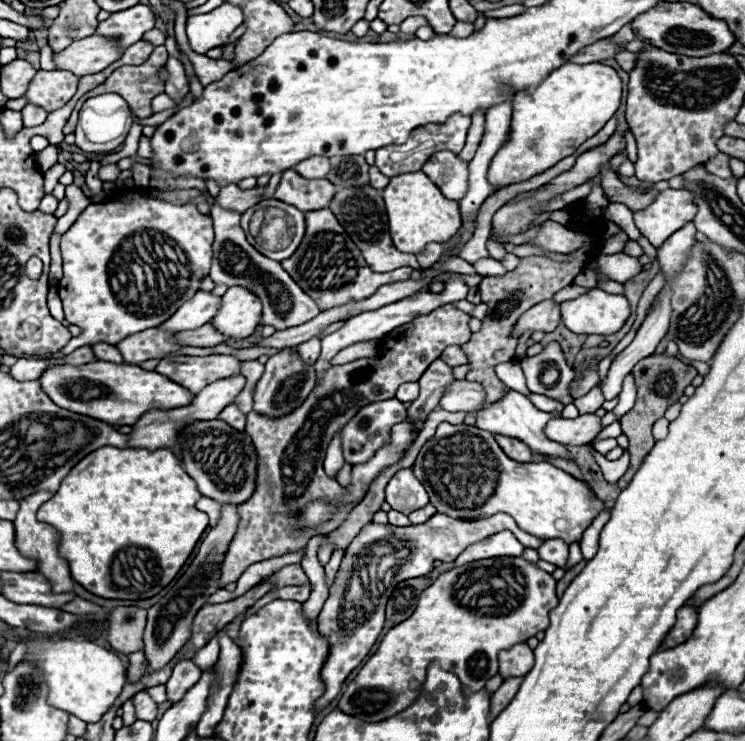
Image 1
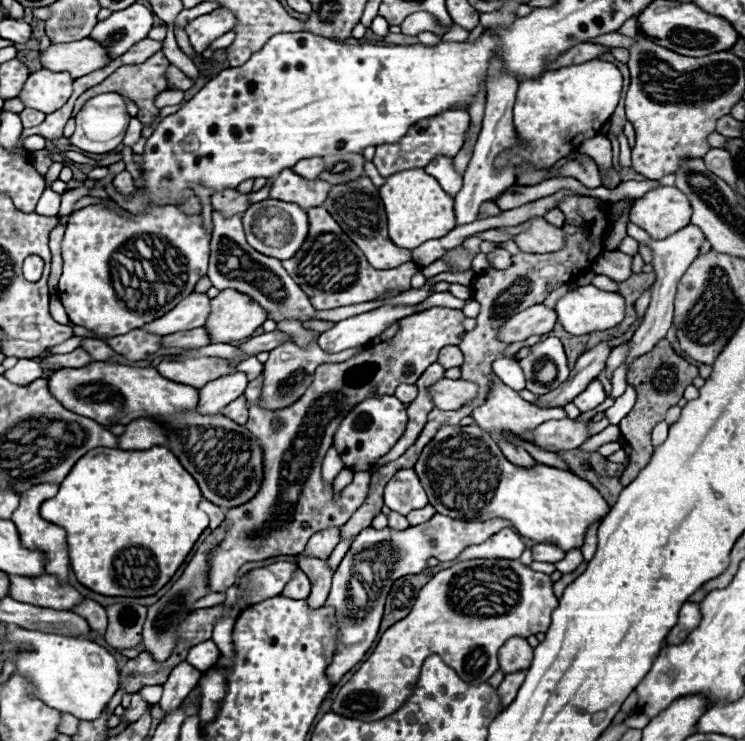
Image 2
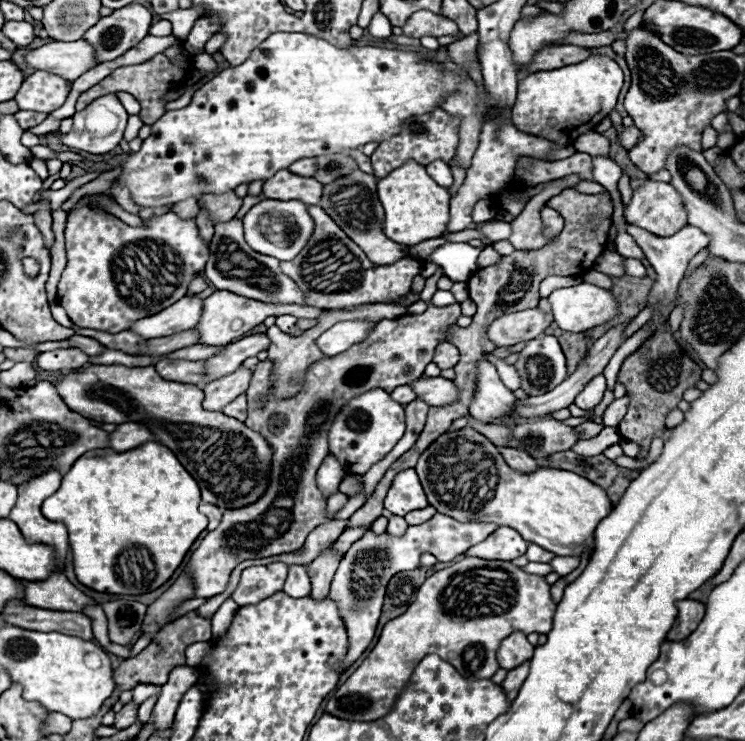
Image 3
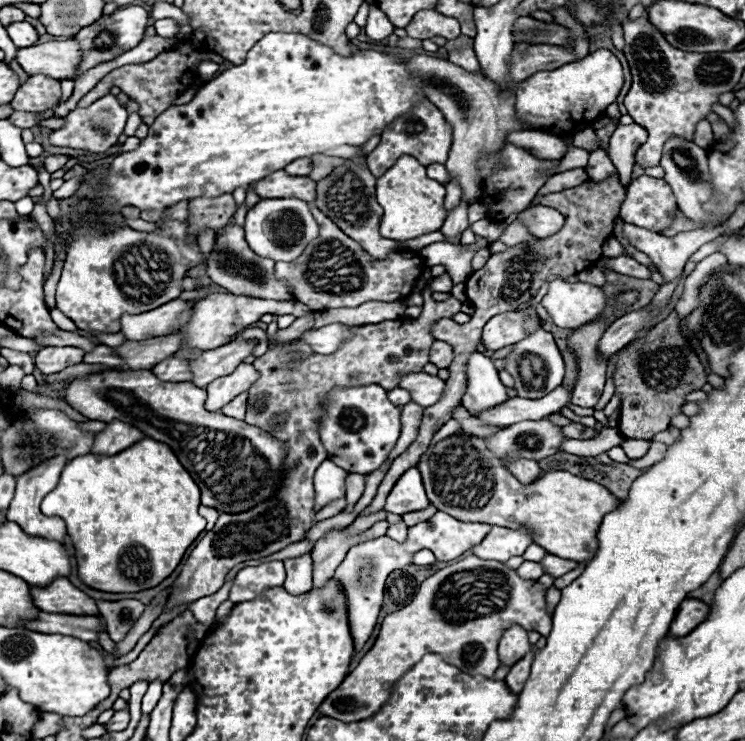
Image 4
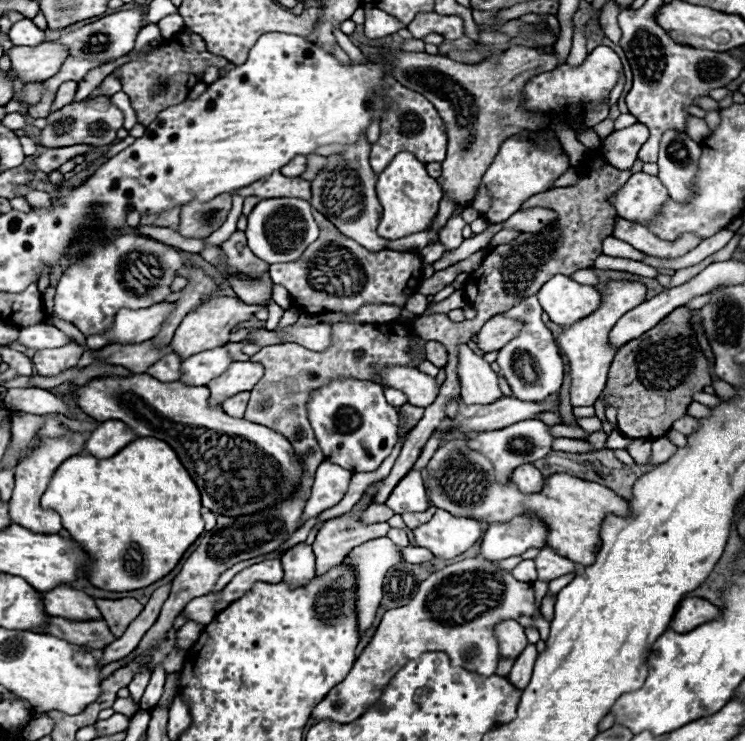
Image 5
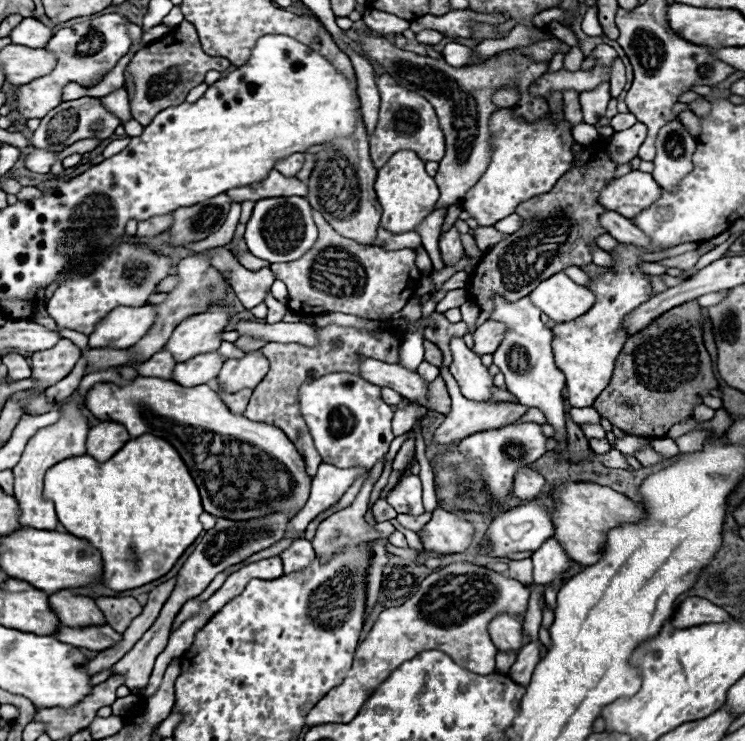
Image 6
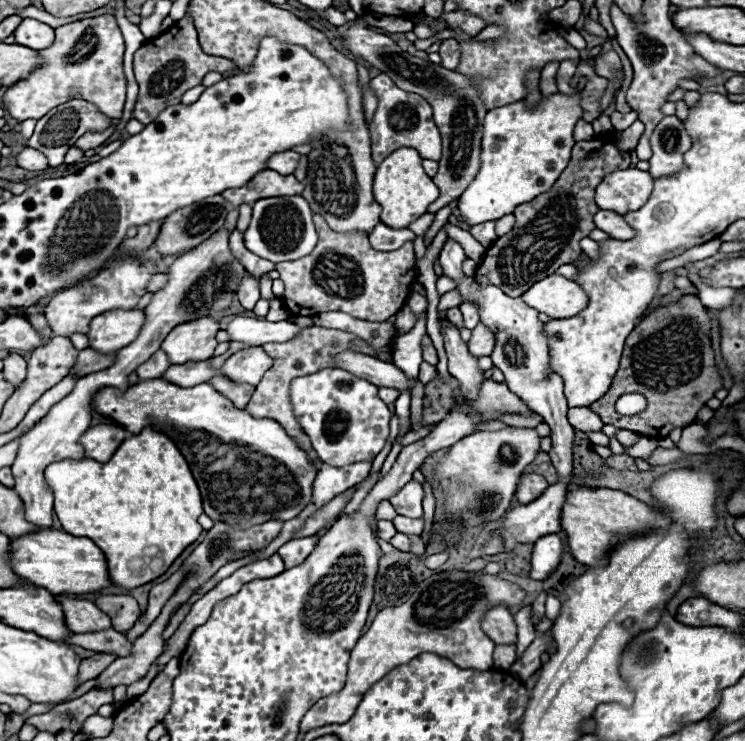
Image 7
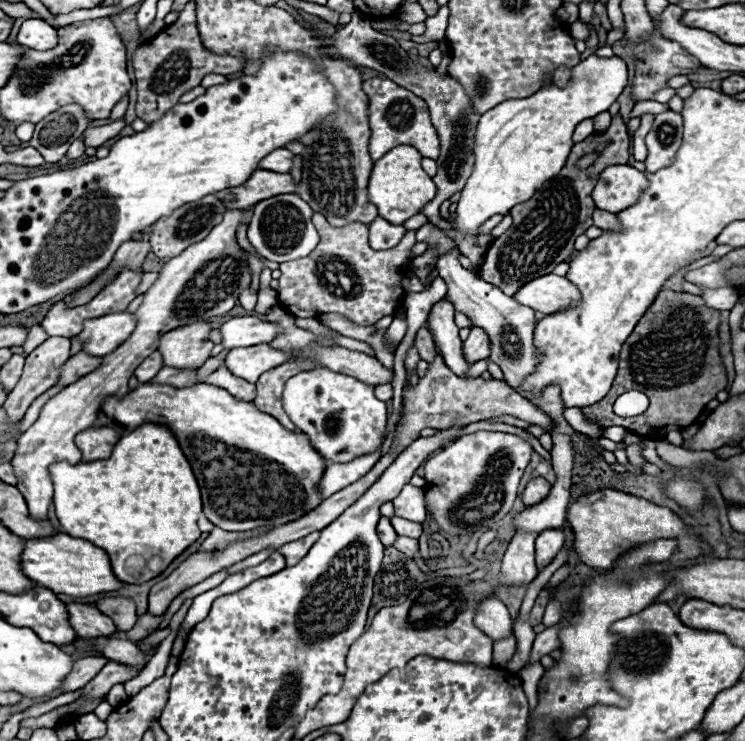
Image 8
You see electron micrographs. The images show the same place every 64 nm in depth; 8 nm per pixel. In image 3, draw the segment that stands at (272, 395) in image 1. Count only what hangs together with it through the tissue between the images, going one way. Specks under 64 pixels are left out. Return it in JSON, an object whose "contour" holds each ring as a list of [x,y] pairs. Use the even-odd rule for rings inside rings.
{"contour":[[[318,322],[317,325],[307,331],[299,337],[288,336],[288,334],[284,334],[276,324],[274,326],[270,326],[268,328],[268,338],[272,340],[272,344],[270,344],[270,348],[268,348],[268,356],[272,358],[272,362],[274,362],[274,370],[272,370],[272,378],[274,378],[274,394],[280,398],[288,398],[288,396],[294,396],[298,390],[300,390],[300,380],[304,378],[304,370],[312,364],[312,362],[316,362],[316,360],[320,360],[324,354],[316,348],[314,345],[314,341],[322,332],[322,322]]]}

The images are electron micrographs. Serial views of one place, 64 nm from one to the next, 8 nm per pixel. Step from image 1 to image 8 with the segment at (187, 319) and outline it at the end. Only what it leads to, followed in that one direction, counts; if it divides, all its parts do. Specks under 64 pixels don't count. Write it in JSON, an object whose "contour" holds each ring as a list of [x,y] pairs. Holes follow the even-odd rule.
{"contour":[[[114,312],[84,320],[84,330],[76,338],[82,342],[82,352],[88,352],[90,356],[106,356],[114,352],[134,328],[136,322],[130,312]]]}

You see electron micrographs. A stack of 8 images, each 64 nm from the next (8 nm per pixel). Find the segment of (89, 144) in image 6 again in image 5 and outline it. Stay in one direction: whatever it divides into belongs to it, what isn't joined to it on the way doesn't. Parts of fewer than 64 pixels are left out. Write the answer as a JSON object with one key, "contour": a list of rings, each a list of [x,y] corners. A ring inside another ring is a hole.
{"contour":[[[86,144],[76,146],[76,148],[58,148],[56,152],[54,152],[54,150],[46,150],[46,152],[42,152],[42,154],[36,156],[34,166],[36,166],[40,172],[50,174],[52,170],[60,168],[66,160],[70,160],[70,158],[74,158],[74,156],[80,156],[80,154],[86,154],[86,152],[90,152],[90,150],[92,150],[92,146],[86,146]]]}

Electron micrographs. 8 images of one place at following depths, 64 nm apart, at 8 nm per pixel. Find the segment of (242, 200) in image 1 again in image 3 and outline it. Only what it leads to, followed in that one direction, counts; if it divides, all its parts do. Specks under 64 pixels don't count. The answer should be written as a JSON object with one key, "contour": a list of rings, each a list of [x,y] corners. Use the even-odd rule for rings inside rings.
{"contour":[[[226,192],[226,194],[204,194],[200,200],[198,200],[198,206],[206,208],[208,212],[208,218],[212,224],[218,224],[218,222],[228,222],[236,216],[236,212],[240,210],[242,206],[242,200],[234,194],[234,192]]]}

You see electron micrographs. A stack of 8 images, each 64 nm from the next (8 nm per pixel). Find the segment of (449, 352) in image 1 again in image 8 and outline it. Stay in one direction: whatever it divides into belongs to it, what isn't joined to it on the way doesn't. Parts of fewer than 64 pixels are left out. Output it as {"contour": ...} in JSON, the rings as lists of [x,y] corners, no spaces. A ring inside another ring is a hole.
{"contour":[[[422,326],[422,328],[418,330],[416,340],[414,340],[414,346],[416,346],[420,358],[426,360],[426,362],[430,362],[430,360],[434,358],[434,354],[436,354],[436,346],[434,346],[432,334],[430,334],[430,330],[428,330],[426,326]]]}

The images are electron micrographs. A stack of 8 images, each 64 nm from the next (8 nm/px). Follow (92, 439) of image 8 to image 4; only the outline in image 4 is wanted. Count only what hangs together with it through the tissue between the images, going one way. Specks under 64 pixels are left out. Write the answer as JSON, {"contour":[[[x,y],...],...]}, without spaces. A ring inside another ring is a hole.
{"contour":[[[112,420],[106,424],[106,428],[102,432],[98,432],[94,436],[92,452],[100,454],[100,456],[118,454],[142,438],[144,438],[144,434],[138,428],[134,428],[132,424],[126,424],[122,420]]]}

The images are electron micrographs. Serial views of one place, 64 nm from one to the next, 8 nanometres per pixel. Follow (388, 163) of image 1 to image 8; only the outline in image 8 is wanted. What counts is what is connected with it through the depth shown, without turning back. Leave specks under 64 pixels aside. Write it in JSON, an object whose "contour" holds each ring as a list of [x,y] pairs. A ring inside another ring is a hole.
{"contour":[[[388,78],[364,80],[362,90],[370,98],[372,136],[370,136],[368,152],[370,152],[372,160],[378,160],[380,156],[384,156],[384,152],[388,152],[390,148],[394,148],[398,144],[414,146],[426,158],[438,158],[438,136],[436,136],[434,126],[430,124],[428,106],[424,104],[422,98],[408,92],[406,88],[400,88],[396,82],[388,80]]]}

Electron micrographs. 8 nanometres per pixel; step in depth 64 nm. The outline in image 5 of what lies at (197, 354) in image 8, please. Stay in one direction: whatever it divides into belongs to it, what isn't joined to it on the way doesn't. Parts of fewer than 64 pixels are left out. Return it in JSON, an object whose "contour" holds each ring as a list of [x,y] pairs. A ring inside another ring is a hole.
{"contour":[[[220,296],[220,298],[212,298],[210,302],[204,302],[202,308],[190,312],[182,324],[176,328],[174,332],[174,338],[170,342],[172,346],[172,352],[176,352],[182,360],[196,354],[196,352],[204,352],[208,348],[216,348],[216,346],[224,346],[228,342],[228,336],[232,332],[234,326],[238,326],[240,322],[246,322],[254,316],[254,312],[260,308],[260,306],[268,306],[270,302],[264,302],[264,304],[258,304],[258,306],[248,306],[244,304],[242,300],[238,298],[226,298],[226,296]]]}

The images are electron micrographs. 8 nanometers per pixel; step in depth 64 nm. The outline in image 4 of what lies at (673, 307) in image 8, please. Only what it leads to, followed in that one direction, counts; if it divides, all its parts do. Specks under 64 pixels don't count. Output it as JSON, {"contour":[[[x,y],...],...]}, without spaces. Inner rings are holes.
{"contour":[[[672,312],[644,338],[634,340],[618,352],[612,380],[616,386],[614,394],[620,396],[620,432],[626,438],[652,440],[654,434],[668,430],[672,416],[682,412],[686,396],[706,384],[706,368],[688,346],[688,338],[682,332],[682,320]]]}

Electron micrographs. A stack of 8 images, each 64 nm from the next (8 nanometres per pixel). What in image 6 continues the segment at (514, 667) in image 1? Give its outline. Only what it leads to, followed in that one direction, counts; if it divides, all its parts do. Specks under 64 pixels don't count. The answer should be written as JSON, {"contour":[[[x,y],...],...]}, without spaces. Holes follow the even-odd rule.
{"contour":[[[498,614],[488,624],[488,634],[498,650],[520,650],[522,646],[522,624],[508,614]]]}

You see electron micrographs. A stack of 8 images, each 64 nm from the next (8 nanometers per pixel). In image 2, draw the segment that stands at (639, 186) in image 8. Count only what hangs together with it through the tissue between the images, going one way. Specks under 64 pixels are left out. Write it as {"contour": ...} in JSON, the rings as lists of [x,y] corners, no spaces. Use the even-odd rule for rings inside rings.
{"contour":[[[658,186],[636,198],[630,208],[630,222],[646,230],[654,240],[668,238],[690,222],[688,198],[674,186]]]}

